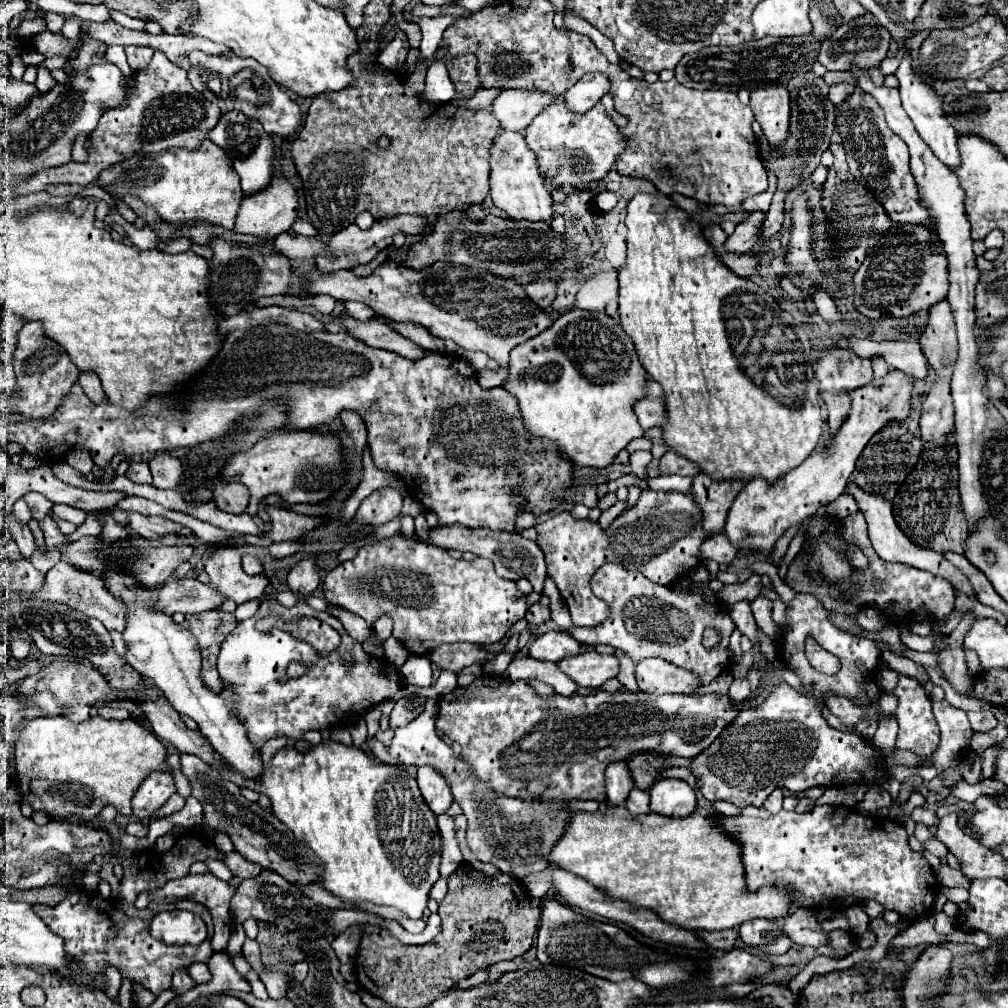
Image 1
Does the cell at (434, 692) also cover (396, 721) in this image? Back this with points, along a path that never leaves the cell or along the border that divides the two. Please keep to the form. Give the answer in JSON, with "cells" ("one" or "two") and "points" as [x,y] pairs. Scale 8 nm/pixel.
{"cells":"two","points":[[395,702],[399,701],[401,697],[409,695],[409,693],[417,693],[418,695],[423,695],[423,697],[427,699]]}

